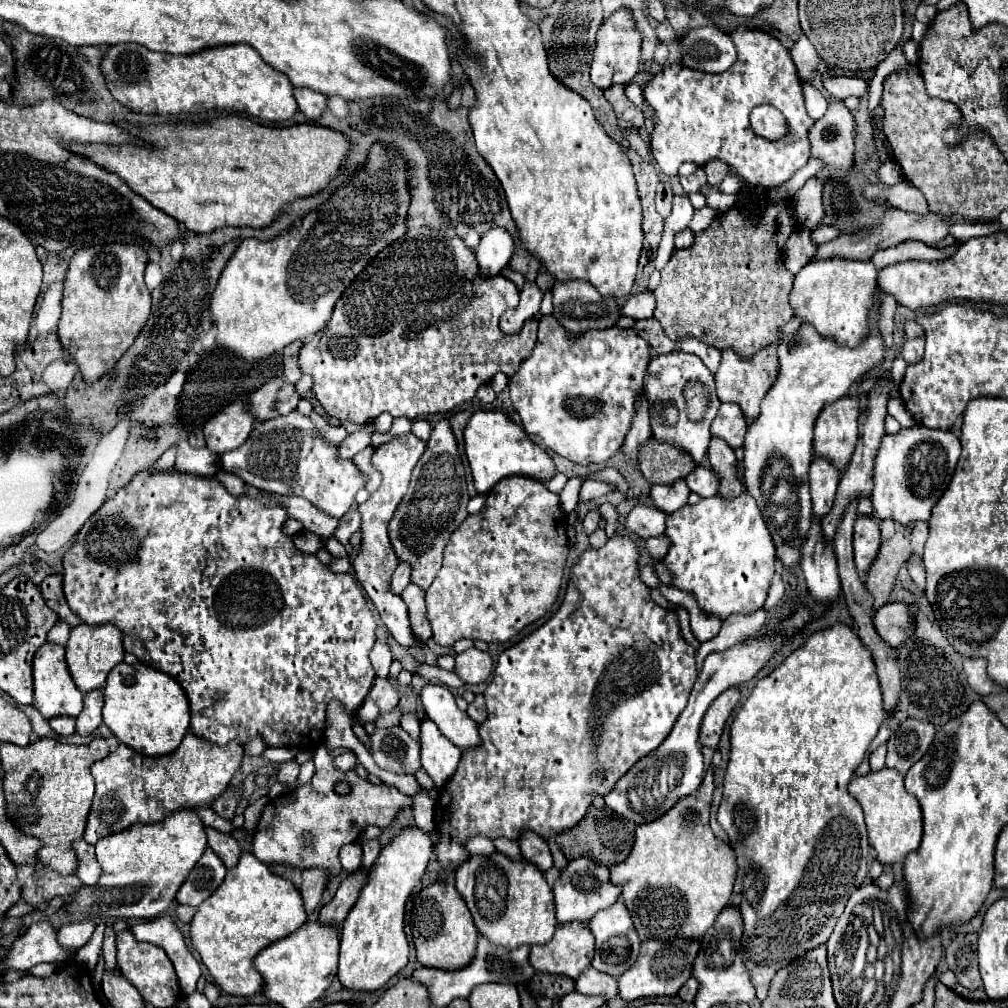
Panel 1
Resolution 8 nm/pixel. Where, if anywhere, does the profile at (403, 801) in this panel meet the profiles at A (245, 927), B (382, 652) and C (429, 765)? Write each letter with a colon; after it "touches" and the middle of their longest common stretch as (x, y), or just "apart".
A: touches (259, 859)
B: apart
C: apart

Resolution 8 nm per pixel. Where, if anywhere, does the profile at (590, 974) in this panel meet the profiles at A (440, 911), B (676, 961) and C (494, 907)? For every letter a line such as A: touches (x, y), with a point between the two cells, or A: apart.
A: apart
B: touches (617, 985)
C: apart

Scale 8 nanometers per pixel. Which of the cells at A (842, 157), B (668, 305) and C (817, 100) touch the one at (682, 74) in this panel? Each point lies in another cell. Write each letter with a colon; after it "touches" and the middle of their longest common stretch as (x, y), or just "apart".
A: touches (808, 138)
B: touches (760, 187)
C: touches (805, 104)

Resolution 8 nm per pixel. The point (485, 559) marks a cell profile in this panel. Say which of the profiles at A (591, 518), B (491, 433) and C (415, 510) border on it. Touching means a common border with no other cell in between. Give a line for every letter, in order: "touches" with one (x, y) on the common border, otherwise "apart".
A: apart
B: touches (508, 476)
C: touches (443, 551)

